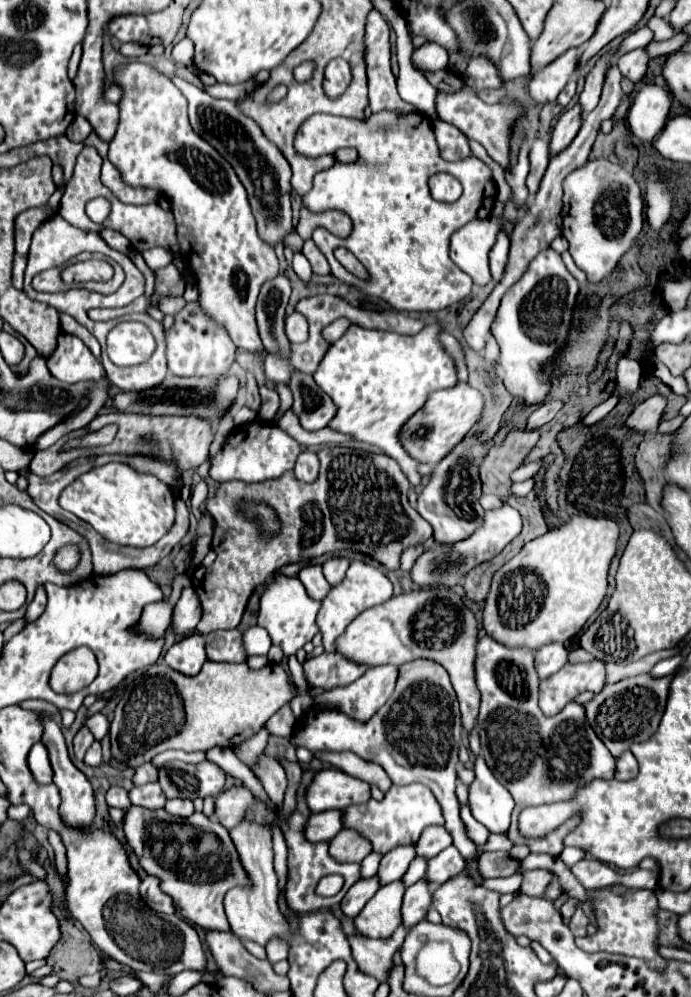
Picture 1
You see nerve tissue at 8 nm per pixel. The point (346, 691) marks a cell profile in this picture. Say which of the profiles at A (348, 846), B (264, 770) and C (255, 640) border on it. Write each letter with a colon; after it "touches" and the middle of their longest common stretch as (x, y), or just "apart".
A: apart
B: apart
C: apart

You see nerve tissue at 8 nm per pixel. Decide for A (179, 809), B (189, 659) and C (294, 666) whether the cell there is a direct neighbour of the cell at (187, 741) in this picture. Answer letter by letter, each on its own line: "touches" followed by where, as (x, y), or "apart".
A: apart
B: touches (183, 673)
C: touches (295, 685)

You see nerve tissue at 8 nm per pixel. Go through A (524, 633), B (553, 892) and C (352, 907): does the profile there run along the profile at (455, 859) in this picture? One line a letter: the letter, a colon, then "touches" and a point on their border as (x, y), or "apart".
A: apart
B: apart
C: apart

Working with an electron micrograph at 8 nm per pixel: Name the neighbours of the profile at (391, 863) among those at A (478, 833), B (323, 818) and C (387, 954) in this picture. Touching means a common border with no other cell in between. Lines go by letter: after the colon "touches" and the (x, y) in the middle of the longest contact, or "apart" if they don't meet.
A: apart
B: apart
C: apart

